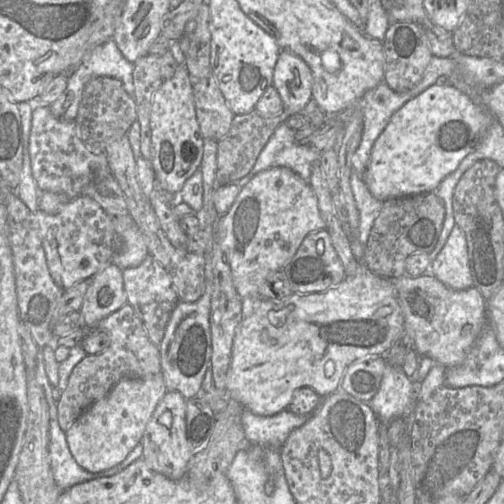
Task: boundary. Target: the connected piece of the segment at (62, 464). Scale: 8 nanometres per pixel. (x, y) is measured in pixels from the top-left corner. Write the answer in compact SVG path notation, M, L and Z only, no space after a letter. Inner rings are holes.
M57 403L49 404L49 416L49 457L55 482L61 491L88 480L112 476L124 469L123 465L98 473L83 469L71 454L67 443L66 431L60 428L57 417Z

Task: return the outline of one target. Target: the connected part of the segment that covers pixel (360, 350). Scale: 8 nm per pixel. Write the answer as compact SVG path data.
M359 262L359 267L354 274L346 275L339 284L327 290L308 294L292 293L282 299L261 298L252 314L242 319L236 330L232 345L231 362L226 376L226 391L230 397L240 402L245 410L262 416L274 415L284 409L288 409L295 391L302 387L312 388L320 397L325 398L339 389L346 369L353 362L365 357L384 356L391 348L395 339L403 331L403 324L403 313L399 304L396 288L392 281L389 278L383 278L374 274L363 262Z

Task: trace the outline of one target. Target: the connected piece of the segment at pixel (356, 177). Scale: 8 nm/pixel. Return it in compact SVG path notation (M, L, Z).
M353 168L350 176L350 187L359 215L358 239L364 246L368 240L373 222L382 208L382 202L369 192L363 181L363 175L354 172Z

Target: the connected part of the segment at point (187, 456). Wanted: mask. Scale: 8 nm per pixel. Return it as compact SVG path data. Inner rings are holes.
M167 391L155 407L140 441L142 458L148 467L172 480L184 478L194 453L186 439L186 401L181 393Z

